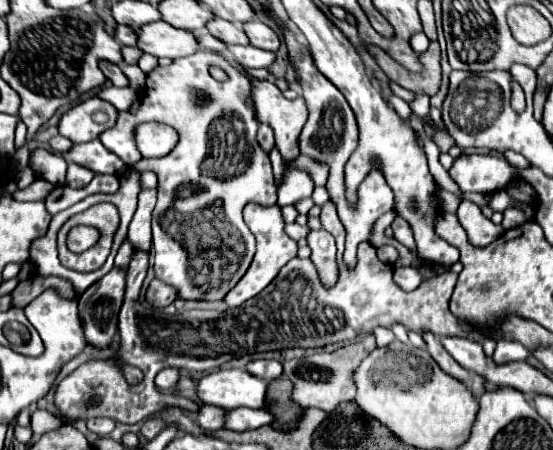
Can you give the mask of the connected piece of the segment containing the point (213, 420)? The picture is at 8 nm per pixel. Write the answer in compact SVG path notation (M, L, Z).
M201 405L199 407L199 417L197 423L201 429L209 429L209 431L217 431L225 427L225 415L227 411L215 405Z

